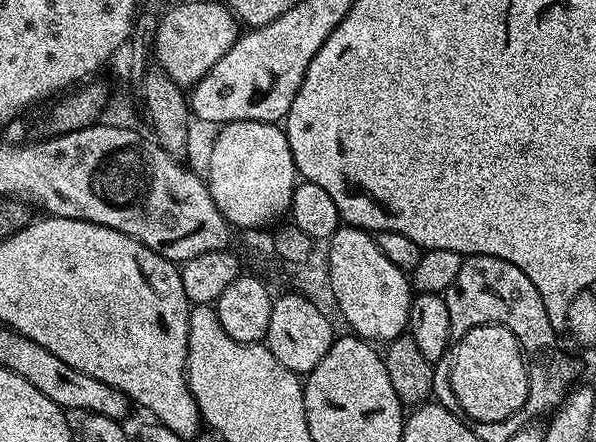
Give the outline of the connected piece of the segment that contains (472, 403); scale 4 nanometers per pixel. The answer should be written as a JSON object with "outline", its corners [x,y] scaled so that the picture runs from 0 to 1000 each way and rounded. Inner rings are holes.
{"outline":[[[812,733],[794,740],[762,781],[757,814],[757,842],[750,848],[750,864],[763,885],[770,903],[775,934],[787,948],[807,955],[837,955],[856,943],[876,923],[883,910],[891,867],[891,846],[879,796],[874,790],[872,769],[856,742],[841,733]]]}

